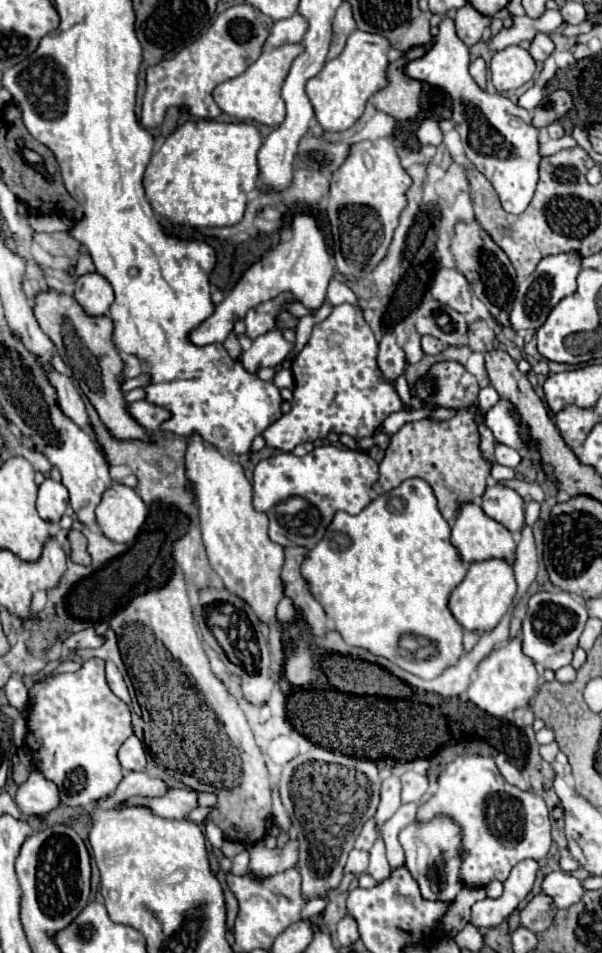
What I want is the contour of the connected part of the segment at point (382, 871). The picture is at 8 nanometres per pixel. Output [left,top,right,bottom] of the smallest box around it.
[368,838,390,880]

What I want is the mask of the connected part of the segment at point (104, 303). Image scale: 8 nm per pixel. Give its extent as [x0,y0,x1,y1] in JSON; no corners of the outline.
[74,272,114,316]

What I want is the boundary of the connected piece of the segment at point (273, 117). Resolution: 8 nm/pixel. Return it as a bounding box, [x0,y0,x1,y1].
[214,44,304,126]

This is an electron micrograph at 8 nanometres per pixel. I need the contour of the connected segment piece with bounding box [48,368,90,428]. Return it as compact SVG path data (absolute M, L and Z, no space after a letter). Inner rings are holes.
M48 368L48 380L58 392L58 404L62 408L64 416L68 416L80 428L90 428L84 400L78 396L78 390L74 388L72 380L64 374L58 374L54 368Z

